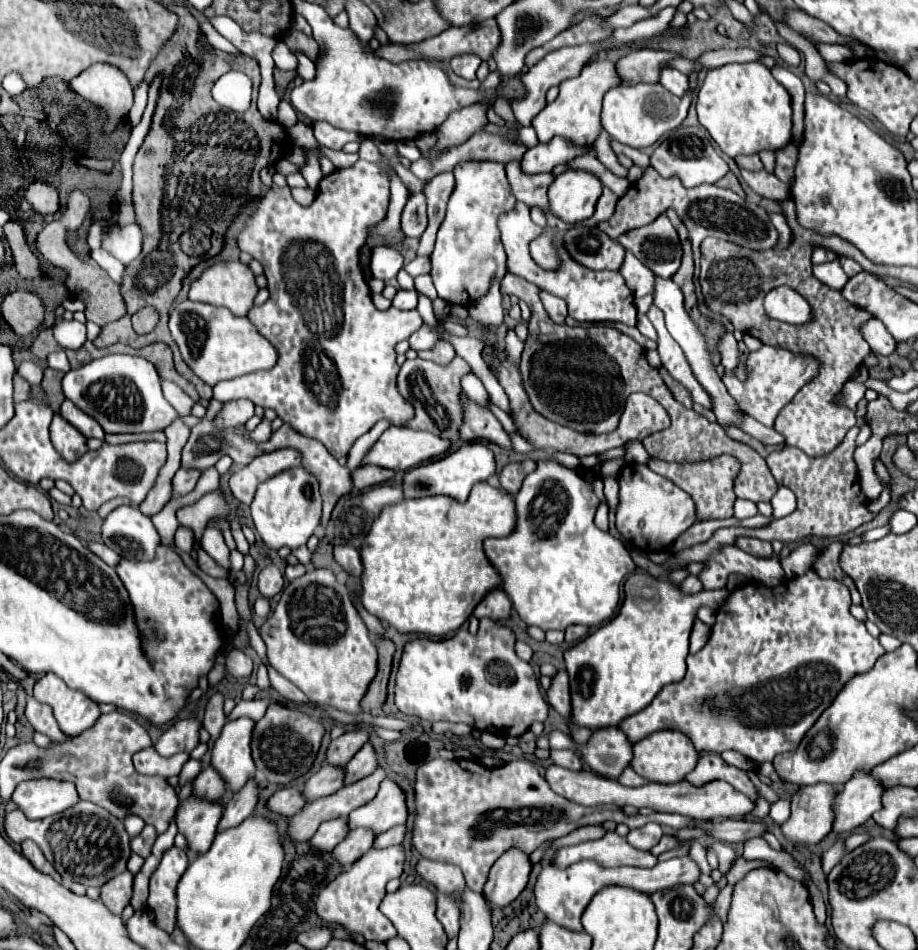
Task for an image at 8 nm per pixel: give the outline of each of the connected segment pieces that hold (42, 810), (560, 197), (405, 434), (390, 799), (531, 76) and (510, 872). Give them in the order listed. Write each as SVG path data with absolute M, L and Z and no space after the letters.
M38 779L22 781L16 787L12 801L24 811L26 817L44 819L70 809L70 805L80 801L80 795L70 781Z
M568 169L548 189L550 209L566 223L584 221L592 217L602 189L602 181L592 171Z
M388 427L378 443L366 453L362 463L374 463L386 469L406 471L424 461L444 455L452 447L452 441L436 437L426 431Z
M386 779L372 801L350 813L348 829L352 831L356 827L368 827L374 829L374 835L380 835L396 825L404 825L406 817L408 811L402 789L392 779Z
M590 43L590 45L578 45L578 47L562 47L558 51L548 53L540 63L536 63L526 75L522 75L522 83L526 85L526 97L522 97L522 101L508 101L510 109L514 111L514 117L518 121L518 125L530 125L534 115L540 113L546 107L546 91L552 85L560 85L564 79L576 77L582 67L590 61L590 57L596 53L596 49L600 49L600 43Z
M518 849L506 851L490 869L488 881L484 885L484 899L490 909L502 909L510 905L526 887L530 875L530 861Z

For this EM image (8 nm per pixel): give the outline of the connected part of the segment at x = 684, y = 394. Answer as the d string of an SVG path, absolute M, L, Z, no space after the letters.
M660 369L660 375L662 375L662 379L664 379L664 383L666 383L666 387L672 391L672 395L674 395L674 399L678 401L678 403L682 403L686 409L692 409L692 401L690 401L690 395L688 395L688 391L682 387L682 385L678 385L668 373L666 373L666 369Z

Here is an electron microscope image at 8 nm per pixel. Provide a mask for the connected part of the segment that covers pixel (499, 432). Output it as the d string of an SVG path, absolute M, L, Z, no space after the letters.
M464 397L464 425L460 427L460 439L462 441L478 441L478 439L484 439L484 441L490 441L490 443L496 443L498 447L502 449L512 449L512 441L510 441L510 435L502 429L500 421L492 415L490 409L480 409L478 405L470 403L466 397Z

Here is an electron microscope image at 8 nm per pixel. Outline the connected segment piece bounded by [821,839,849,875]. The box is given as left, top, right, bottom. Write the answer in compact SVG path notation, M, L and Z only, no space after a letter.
M845 839L838 840L830 849L821 854L821 868L824 874L828 875L834 865L838 864L842 857L849 851L844 847Z

